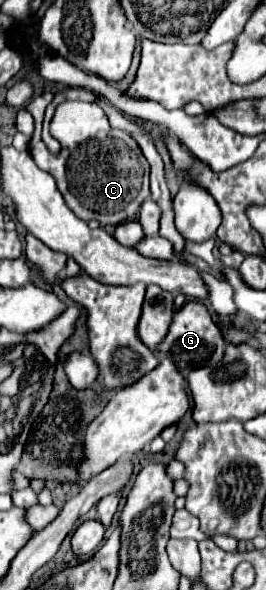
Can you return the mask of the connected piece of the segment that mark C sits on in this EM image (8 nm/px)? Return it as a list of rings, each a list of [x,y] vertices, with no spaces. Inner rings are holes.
[[[52,92],[34,96],[26,110],[34,116],[34,138],[30,142],[30,152],[38,168],[50,172],[56,178],[58,190],[62,192],[68,208],[78,216],[88,220],[98,220],[102,226],[120,224],[132,220],[140,204],[150,196],[148,176],[150,164],[144,158],[136,140],[124,132],[110,126],[108,118],[102,116],[104,110],[94,102],[62,102],[50,122],[50,134],[62,144],[58,156],[48,154],[44,142],[40,140],[44,110],[52,100]],[[78,148],[78,150],[76,150]],[[136,168],[136,176],[134,176]]]

